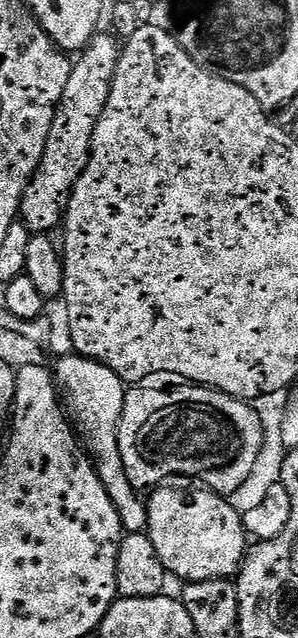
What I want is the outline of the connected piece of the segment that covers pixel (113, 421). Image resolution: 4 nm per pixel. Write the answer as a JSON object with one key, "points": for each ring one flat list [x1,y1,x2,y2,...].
{"points":[[78,353,70,354,61,358,56,367,53,367,64,408,80,438,80,443,83,444,84,451,94,465,98,479,117,509,124,534,142,534,148,523,147,504,142,496,138,497,138,488,129,481,120,451,120,423,121,413,124,412,126,384,107,366]]}

